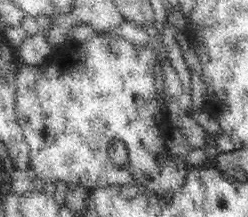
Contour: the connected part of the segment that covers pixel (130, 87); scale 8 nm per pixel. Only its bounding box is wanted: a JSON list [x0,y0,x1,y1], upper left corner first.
[16,33,190,192]

